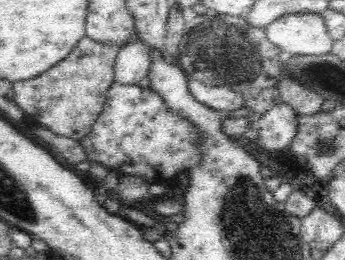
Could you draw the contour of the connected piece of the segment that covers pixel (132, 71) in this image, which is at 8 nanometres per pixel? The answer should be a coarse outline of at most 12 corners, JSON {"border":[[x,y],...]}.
{"border":[[142,41],[123,45],[114,83],[137,85],[150,70]]}

